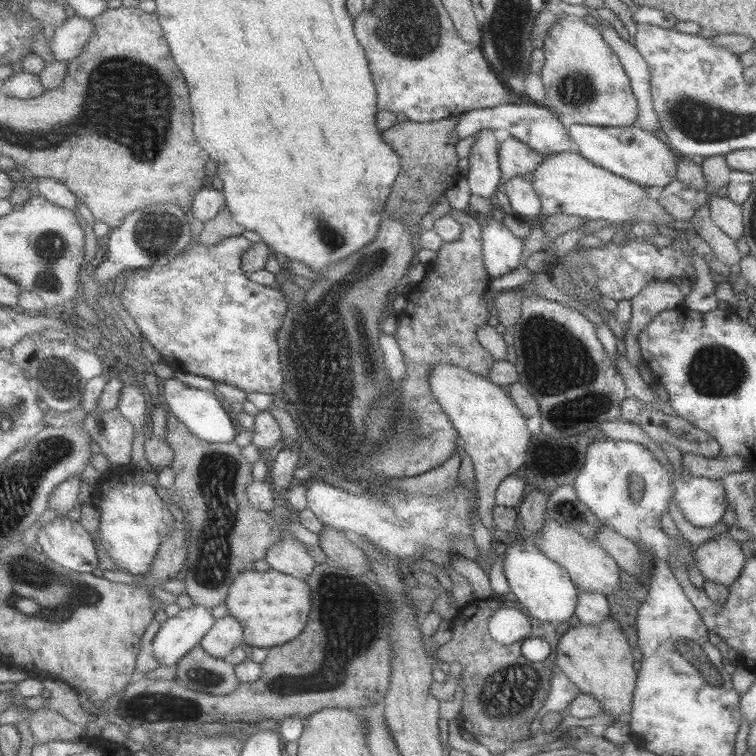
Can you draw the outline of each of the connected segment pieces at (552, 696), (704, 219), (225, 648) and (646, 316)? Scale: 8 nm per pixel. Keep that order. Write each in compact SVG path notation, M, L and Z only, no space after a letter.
M554 665L549 697L536 717L542 720L548 712L567 712L570 703L580 693L581 688L566 676L558 665Z
M708 204L700 207L690 221L697 234L716 253L717 260L730 267L739 264L742 255L737 242L730 239L711 219Z
M229 615L224 619L218 620L218 624L213 626L207 638L201 646L210 655L226 659L234 653L236 648L246 643L246 631L242 622L236 617Z
M651 279L649 283L631 298L632 318L627 324L625 332L626 356L638 367L643 361L638 336L641 330L663 310L670 310L682 306L685 295L680 288L670 280Z

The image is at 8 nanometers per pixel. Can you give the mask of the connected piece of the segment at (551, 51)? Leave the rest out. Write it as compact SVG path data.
M563 13L550 29L543 49L545 65L541 76L546 88L545 100L564 121L582 125L626 127L632 126L638 120L638 100L632 93L629 76L618 55L602 38L599 27L589 25L582 18L573 18Z

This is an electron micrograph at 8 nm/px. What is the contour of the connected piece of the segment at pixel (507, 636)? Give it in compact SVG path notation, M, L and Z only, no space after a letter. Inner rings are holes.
M502 607L489 618L489 634L502 645L522 642L532 632L531 617L513 607Z

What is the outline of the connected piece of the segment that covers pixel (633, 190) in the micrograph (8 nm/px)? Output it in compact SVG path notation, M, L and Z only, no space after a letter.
M571 151L546 156L546 160L528 177L535 193L540 197L544 216L564 213L589 220L607 220L615 224L624 221L646 221L669 226L672 218L657 201L655 195L646 194L644 186L599 168Z

